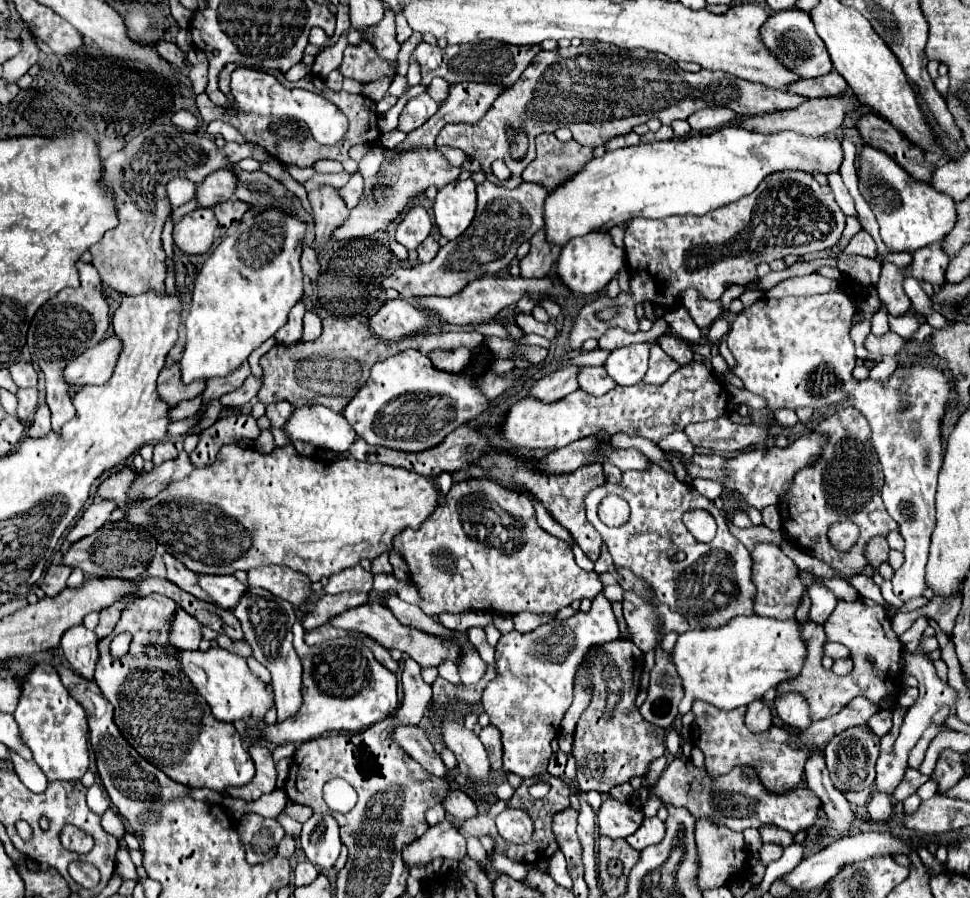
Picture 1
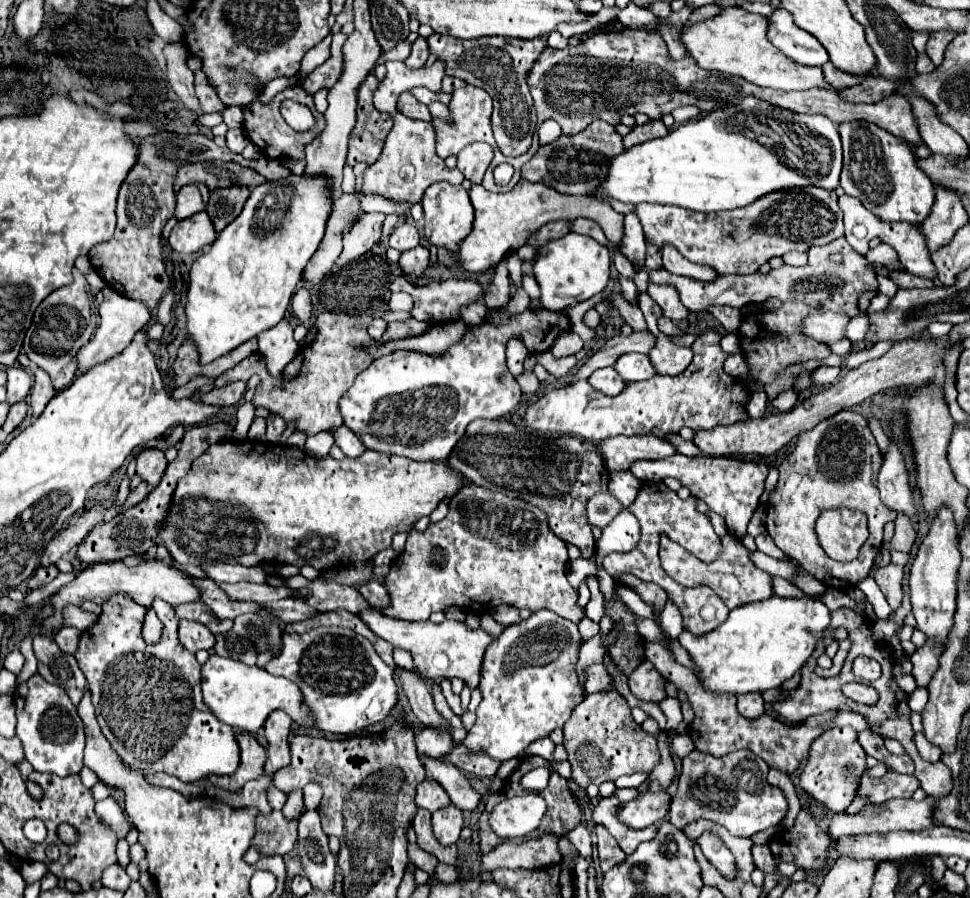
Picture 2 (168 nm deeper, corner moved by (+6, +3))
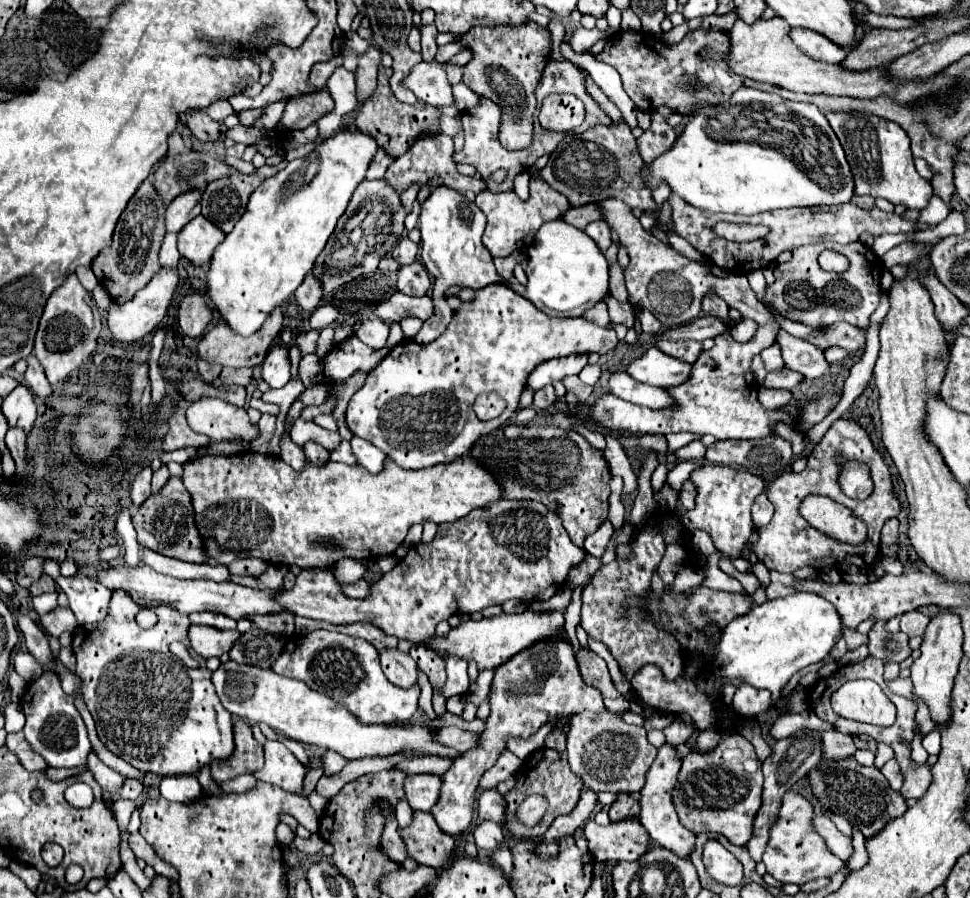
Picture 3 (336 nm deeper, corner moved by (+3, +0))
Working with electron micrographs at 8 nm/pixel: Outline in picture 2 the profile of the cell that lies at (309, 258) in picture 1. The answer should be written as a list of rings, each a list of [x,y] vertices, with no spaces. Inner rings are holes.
[[[297,290],[297,294],[291,300],[291,310],[301,324],[309,322],[309,318],[311,318],[311,298],[309,298],[307,290]]]

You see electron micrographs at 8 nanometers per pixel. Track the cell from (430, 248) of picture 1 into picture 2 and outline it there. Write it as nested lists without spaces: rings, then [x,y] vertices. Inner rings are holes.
[[[417,246],[405,254],[401,254],[399,268],[407,278],[423,278],[429,264],[429,250],[425,246]]]

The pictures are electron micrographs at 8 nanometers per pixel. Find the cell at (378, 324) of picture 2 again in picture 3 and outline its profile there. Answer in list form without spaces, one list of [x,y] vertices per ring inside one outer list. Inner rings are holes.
[[[374,319],[374,321],[364,321],[362,327],[356,331],[356,337],[360,341],[364,341],[368,347],[372,349],[382,349],[386,347],[386,341],[388,341],[388,325],[380,319]]]

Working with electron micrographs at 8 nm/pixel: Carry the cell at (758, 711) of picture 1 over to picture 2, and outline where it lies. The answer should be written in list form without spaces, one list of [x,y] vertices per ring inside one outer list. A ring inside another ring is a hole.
[[[751,692],[749,696],[737,696],[737,710],[745,718],[759,718],[765,712],[765,702],[759,692]]]

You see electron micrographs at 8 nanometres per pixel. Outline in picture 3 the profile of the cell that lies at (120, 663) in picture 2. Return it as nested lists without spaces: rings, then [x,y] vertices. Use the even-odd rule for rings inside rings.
[[[114,591],[114,593],[112,593],[112,599],[110,599],[108,615],[106,615],[100,623],[96,623],[96,625],[78,627],[78,629],[76,629],[74,641],[72,641],[72,651],[74,651],[74,655],[76,655],[76,673],[84,679],[84,703],[86,703],[88,711],[92,713],[94,721],[96,721],[96,731],[98,731],[98,737],[102,739],[102,743],[104,743],[114,755],[122,757],[126,763],[130,763],[130,765],[136,767],[138,771],[142,771],[142,773],[154,773],[154,775],[160,775],[160,777],[196,775],[202,767],[210,765],[212,761],[224,761],[224,759],[228,759],[228,757],[232,755],[232,751],[234,751],[234,731],[232,731],[232,729],[234,729],[234,723],[232,723],[232,715],[222,707],[222,703],[220,703],[220,699],[218,699],[218,695],[216,695],[216,691],[214,691],[214,685],[212,685],[212,681],[210,681],[210,675],[212,675],[212,673],[210,673],[210,671],[206,669],[206,665],[204,665],[206,659],[200,657],[200,655],[196,655],[196,653],[190,649],[188,635],[186,635],[186,633],[188,633],[188,625],[190,625],[190,623],[188,623],[188,617],[180,615],[174,607],[158,605],[158,607],[154,607],[154,611],[156,611],[156,615],[158,615],[158,623],[156,623],[154,627],[150,627],[150,629],[140,629],[138,623],[136,623],[136,613],[138,613],[140,609],[142,609],[142,607],[140,607],[138,603],[134,603],[128,593],[124,593],[124,591]],[[172,641],[182,641],[182,643],[186,645],[190,657],[196,659],[200,667],[196,667],[196,669],[186,667],[186,663],[184,663],[182,659],[178,659],[178,657],[170,651],[170,643],[172,643]]]

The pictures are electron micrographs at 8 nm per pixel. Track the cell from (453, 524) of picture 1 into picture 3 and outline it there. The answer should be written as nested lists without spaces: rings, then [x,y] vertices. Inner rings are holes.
[[[498,499],[494,503],[488,503],[486,507],[470,511],[466,517],[454,523],[440,523],[434,541],[414,545],[408,555],[398,561],[394,571],[382,575],[382,579],[372,585],[372,595],[368,599],[350,599],[348,595],[344,595],[330,569],[308,569],[296,577],[294,589],[280,589],[274,601],[294,615],[322,619],[334,625],[366,621],[376,625],[386,635],[418,643],[422,639],[428,639],[428,635],[434,635],[436,625],[450,615],[456,615],[458,611],[476,613],[490,605],[502,605],[508,599],[532,603],[552,597],[566,581],[568,571],[583,558],[584,549],[576,547],[570,541],[560,519],[556,519],[554,513],[546,511],[546,507],[536,501]]]

